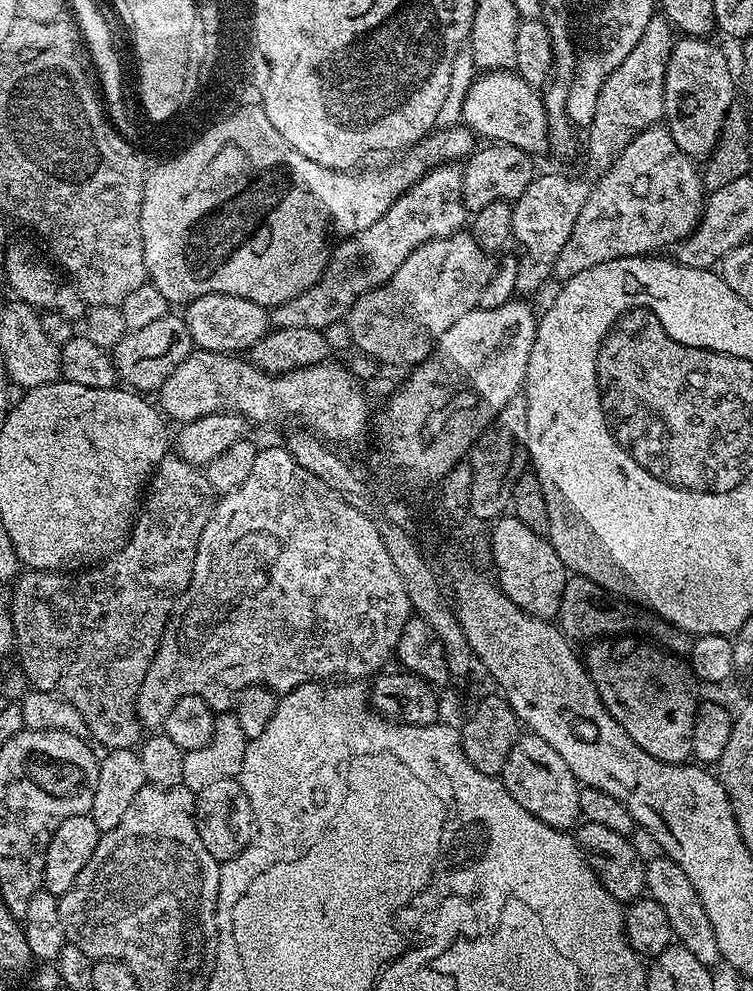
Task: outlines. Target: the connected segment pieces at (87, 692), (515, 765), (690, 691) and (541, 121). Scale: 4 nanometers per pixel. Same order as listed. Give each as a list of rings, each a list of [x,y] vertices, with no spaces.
[[[169,454],[155,470],[150,483],[146,488],[146,495],[142,500],[142,511],[137,515],[133,526],[132,535],[128,541],[119,548],[116,553],[102,564],[97,564],[87,570],[77,571],[75,574],[61,574],[59,572],[38,572],[35,570],[21,571],[10,588],[10,603],[12,606],[12,621],[14,622],[14,634],[16,635],[15,655],[20,655],[19,671],[23,672],[33,689],[44,692],[53,692],[66,702],[72,704],[75,710],[85,719],[88,727],[87,735],[93,737],[101,744],[101,749],[113,748],[135,749],[141,743],[142,725],[136,719],[136,699],[138,690],[146,678],[146,670],[150,670],[150,662],[160,645],[160,639],[164,636],[164,628],[176,604],[177,598],[190,586],[190,578],[194,574],[196,565],[196,547],[202,538],[202,530],[206,530],[206,522],[210,522],[212,511],[216,509],[217,493],[212,491],[207,475],[197,465],[187,464],[179,454]]]
[[[521,734],[510,750],[502,779],[510,798],[514,798],[514,802],[518,802],[522,810],[530,810],[534,818],[546,822],[546,826],[572,830],[581,823],[579,796],[582,785],[576,779],[574,770],[566,766],[562,754],[558,754],[558,750],[554,750],[554,746],[546,742],[546,738],[535,734]]]
[[[601,638],[591,641],[587,648],[582,663],[606,710],[610,710],[622,730],[646,754],[662,762],[685,763],[692,756],[692,731],[698,707],[698,679],[689,661],[640,638]]]
[[[510,70],[487,72],[469,88],[462,102],[465,127],[487,141],[516,146],[529,155],[549,151],[549,128],[541,95],[520,76]]]

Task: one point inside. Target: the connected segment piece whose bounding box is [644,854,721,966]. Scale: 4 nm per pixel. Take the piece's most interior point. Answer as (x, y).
(666, 883)

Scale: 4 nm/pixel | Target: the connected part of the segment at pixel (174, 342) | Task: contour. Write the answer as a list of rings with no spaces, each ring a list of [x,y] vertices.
[[[169,314],[158,318],[158,322],[145,326],[143,330],[128,331],[122,342],[110,349],[110,355],[116,379],[121,385],[141,394],[156,394],[159,393],[162,382],[166,382],[166,378],[170,378],[170,374],[174,374],[174,370],[178,370],[178,366],[186,362],[192,351],[194,345],[190,330],[186,330],[183,315]]]

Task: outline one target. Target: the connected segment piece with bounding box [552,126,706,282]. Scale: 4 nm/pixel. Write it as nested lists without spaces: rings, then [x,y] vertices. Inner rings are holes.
[[[655,126],[642,130],[621,151],[608,172],[593,183],[592,192],[586,198],[586,206],[582,206],[582,214],[578,214],[574,230],[552,266],[552,276],[563,282],[602,262],[623,256],[656,254],[659,248],[671,249],[696,229],[700,215],[704,213],[705,199],[706,189],[697,165],[686,154],[682,154],[682,150],[678,150],[667,127]]]

